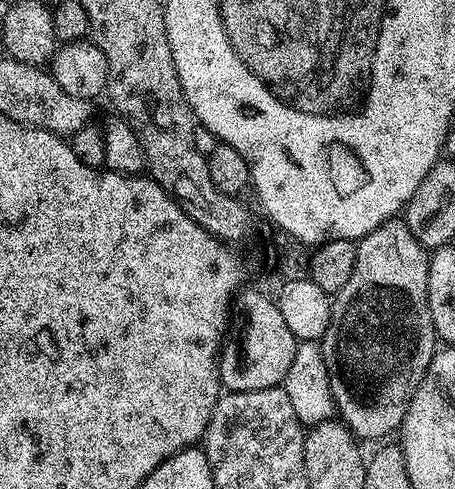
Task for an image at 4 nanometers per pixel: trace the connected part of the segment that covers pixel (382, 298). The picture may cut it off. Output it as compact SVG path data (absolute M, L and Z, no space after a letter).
M393 218L383 220L377 228L370 230L370 234L359 240L354 274L350 274L350 282L335 293L332 321L318 345L328 371L335 411L352 435L361 441L376 440L391 432L393 435L399 429L408 402L432 361L432 355L438 350L438 337L430 318L426 294L427 277L428 252L403 219Z

